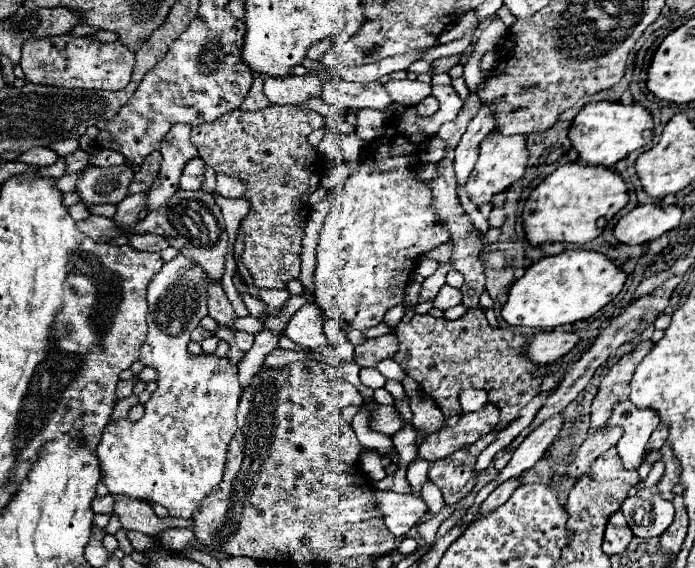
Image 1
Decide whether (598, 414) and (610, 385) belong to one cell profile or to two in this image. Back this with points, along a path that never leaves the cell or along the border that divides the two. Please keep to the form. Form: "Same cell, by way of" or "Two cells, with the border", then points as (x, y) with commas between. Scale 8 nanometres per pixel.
Same cell, by way of (603, 400)

